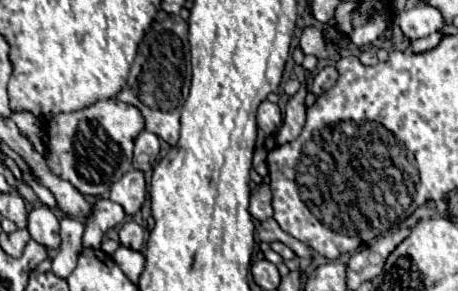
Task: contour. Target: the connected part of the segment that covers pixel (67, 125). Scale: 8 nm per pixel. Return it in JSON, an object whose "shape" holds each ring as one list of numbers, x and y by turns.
{"shape":[[118,99,96,101,82,111,52,115,46,119,46,163,56,177,72,183,82,195,102,197,116,179,132,169,134,139,142,129,142,113,134,105]]}

